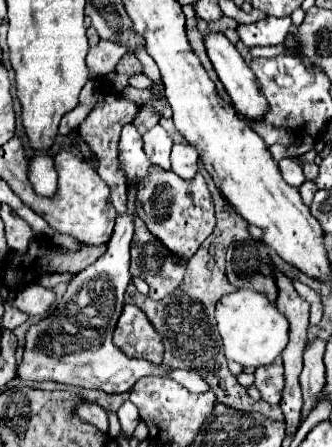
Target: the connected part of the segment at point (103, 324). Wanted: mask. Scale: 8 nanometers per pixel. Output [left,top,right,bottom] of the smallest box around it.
[17,186,211,394]

